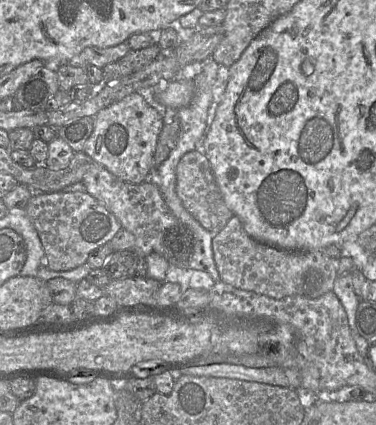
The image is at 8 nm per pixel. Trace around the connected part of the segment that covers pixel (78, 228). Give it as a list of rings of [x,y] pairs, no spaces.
[[[88,192],[34,193],[26,206],[26,211],[44,247],[48,267],[54,271],[67,271],[87,263],[90,253],[108,243],[122,228],[119,220]]]

